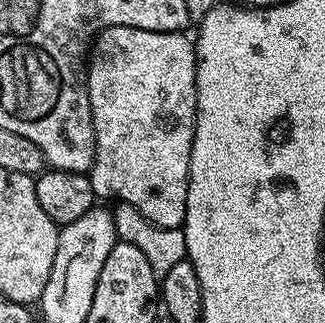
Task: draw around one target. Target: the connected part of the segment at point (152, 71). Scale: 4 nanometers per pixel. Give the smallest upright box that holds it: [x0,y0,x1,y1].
[87,25,197,229]

